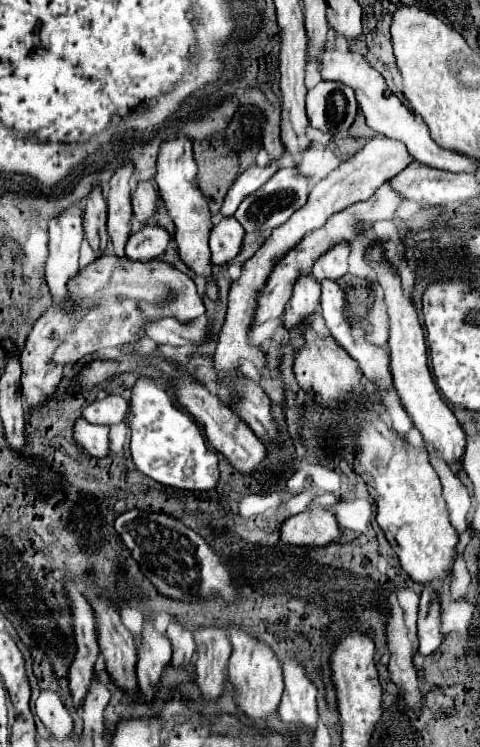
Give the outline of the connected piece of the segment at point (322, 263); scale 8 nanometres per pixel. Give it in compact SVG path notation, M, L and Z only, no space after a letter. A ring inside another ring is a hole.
M335 245L335 249L323 253L311 267L311 275L317 281L323 279L339 279L347 273L347 257L349 257L349 245Z

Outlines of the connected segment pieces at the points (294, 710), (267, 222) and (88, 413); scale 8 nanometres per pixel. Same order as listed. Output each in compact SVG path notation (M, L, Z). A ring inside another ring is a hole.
M287 657L283 661L283 677L285 677L285 693L279 705L279 717L287 725L305 725L315 731L317 727L317 689L305 675L305 669Z
M295 165L283 167L259 191L251 193L251 197L245 197L241 201L239 209L235 211L235 219L243 225L243 229L247 233L253 233L257 229L259 231L275 229L275 227L283 225L297 209L301 209L307 203L307 195L309 195L309 179L305 175L301 175Z
M107 395L103 399L93 401L89 407L83 409L83 417L89 423L97 423L97 425L115 425L125 421L125 413L127 413L129 403L119 397L119 395Z

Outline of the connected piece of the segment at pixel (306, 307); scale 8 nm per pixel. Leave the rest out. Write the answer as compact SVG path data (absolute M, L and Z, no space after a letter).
M299 275L295 285L293 285L293 295L291 295L291 307L285 311L285 327L293 329L301 325L311 313L317 311L319 307L319 283L311 275Z

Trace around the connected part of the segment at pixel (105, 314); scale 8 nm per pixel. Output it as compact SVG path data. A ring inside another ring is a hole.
M101 255L89 265L81 267L79 273L67 283L67 295L61 303L53 303L33 325L27 343L21 351L21 389L25 397L27 411L39 409L45 399L53 397L61 383L63 383L63 369L71 363L77 363L85 355L99 351L101 347L119 347L119 345L133 345L135 341L145 337L145 323L157 321L165 317L177 317L181 321L197 319L205 313L203 301L197 293L193 279L185 273L175 269L171 263L155 259L155 261L131 261L129 257L115 257L115 255ZM71 303L71 311L65 305Z

